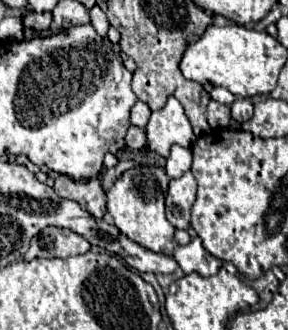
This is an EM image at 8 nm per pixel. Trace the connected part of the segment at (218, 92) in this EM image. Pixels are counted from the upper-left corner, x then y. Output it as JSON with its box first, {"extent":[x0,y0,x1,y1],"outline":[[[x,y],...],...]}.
{"extent":[210,87,236,105],"outline":[[[214,87],[212,93],[210,93],[210,97],[212,97],[214,101],[222,101],[224,105],[232,105],[234,99],[236,99],[236,97],[234,97],[228,89],[224,89],[224,87]]]}

